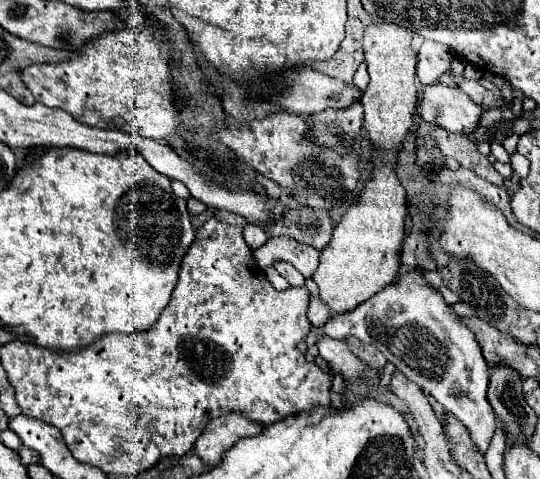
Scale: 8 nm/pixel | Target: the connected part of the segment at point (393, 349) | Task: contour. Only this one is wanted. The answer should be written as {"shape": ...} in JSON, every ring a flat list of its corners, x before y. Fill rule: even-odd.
{"shape":[[419,271,403,273,399,285,387,285,351,313,333,317,327,325,313,331,315,333,307,335,309,347,319,343,321,337,345,339,349,335,375,345,409,381,427,389,451,415,455,415,467,427,479,451,487,453,497,429,495,413,487,401,489,367,475,335,461,325,459,317,443,297,429,287]]}

